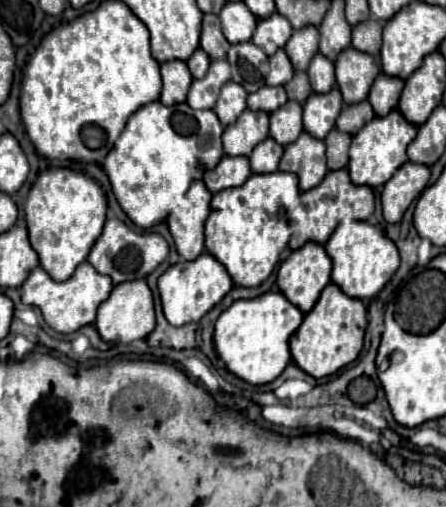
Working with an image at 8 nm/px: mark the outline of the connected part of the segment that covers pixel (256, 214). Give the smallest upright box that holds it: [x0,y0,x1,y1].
[205,170,303,288]

